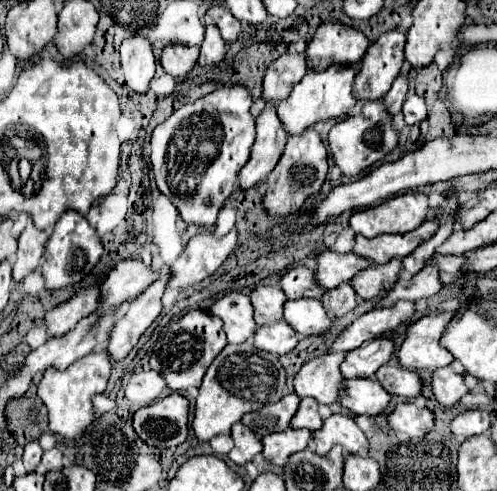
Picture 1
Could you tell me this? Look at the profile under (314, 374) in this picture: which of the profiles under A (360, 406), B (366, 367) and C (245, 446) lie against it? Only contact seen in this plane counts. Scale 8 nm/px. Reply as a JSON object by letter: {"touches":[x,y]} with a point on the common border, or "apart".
{"A":{"touches":[340,390]},"B":{"touches":[340,365]},"C":"apart"}

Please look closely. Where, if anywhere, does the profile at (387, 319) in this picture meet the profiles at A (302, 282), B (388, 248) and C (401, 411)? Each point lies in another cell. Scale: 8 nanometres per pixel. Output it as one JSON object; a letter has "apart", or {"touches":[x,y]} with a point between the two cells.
{"A":"apart","B":"apart","C":"apart"}

